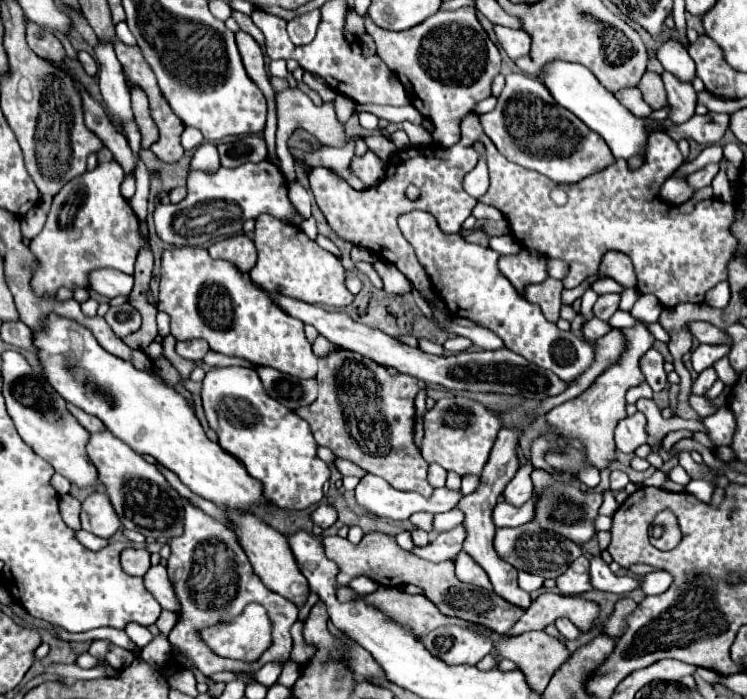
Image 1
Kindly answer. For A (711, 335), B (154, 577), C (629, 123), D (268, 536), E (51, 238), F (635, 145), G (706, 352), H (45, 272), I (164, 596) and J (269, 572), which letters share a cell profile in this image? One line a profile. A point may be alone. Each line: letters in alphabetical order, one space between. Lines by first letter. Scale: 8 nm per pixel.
A
B I
C F
D J
E H
G

